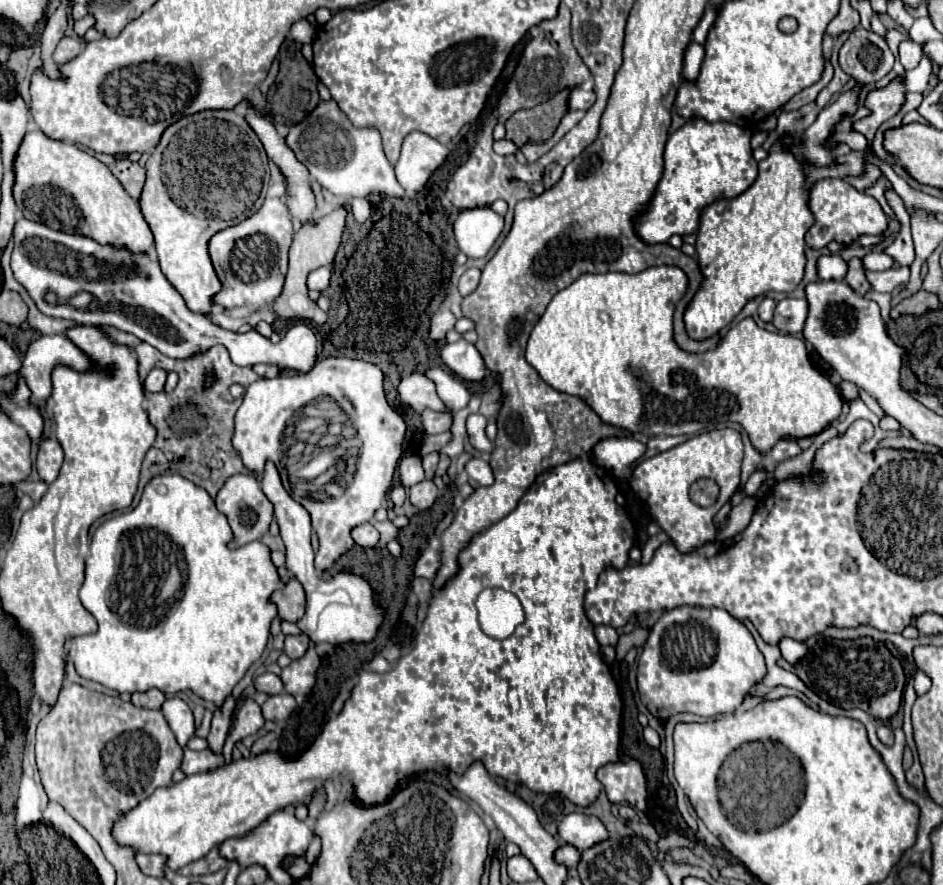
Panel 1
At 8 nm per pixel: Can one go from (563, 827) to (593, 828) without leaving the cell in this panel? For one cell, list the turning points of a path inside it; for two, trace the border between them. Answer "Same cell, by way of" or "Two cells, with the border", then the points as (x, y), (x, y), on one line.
Same cell, by way of (578, 827)

